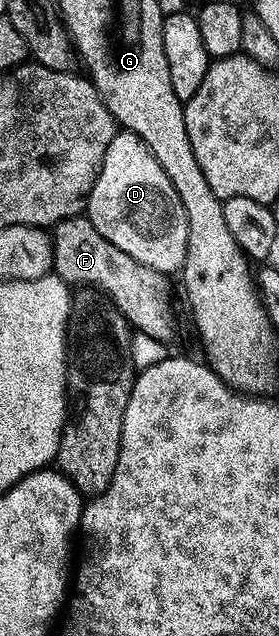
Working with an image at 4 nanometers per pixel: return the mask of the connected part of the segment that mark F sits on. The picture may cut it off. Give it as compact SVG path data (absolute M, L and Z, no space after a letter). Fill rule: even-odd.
M65 218L52 227L54 243L53 273L67 286L91 286L107 294L109 305L117 310L137 333L147 334L157 342L166 342L174 334L174 318L170 315L170 282L167 275L156 272L120 252L116 244L104 240L89 218ZM135 326L135 327L134 327Z

